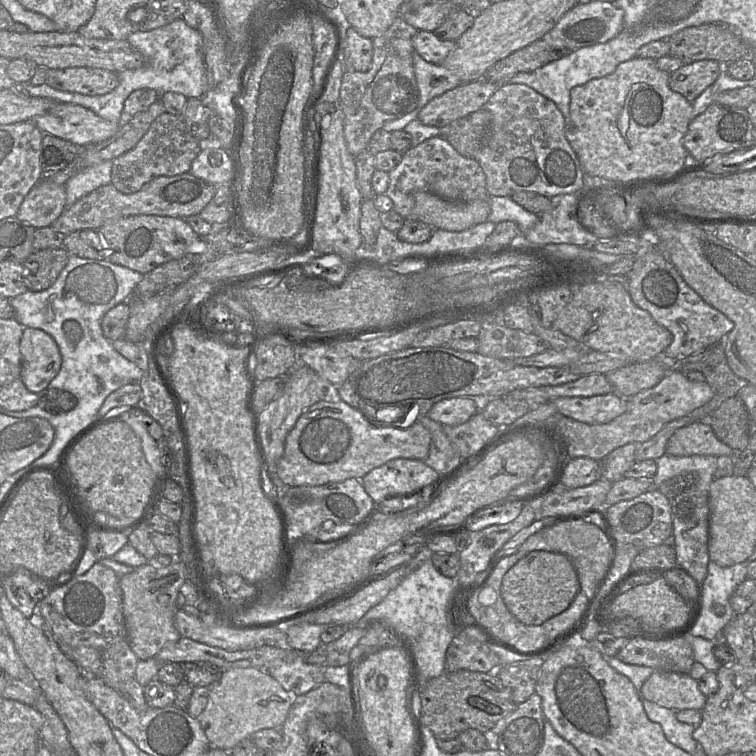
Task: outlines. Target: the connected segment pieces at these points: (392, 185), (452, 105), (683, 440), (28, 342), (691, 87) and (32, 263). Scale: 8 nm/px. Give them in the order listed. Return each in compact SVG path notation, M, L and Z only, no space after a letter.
M435 136L410 148L403 154L402 161L389 172L386 195L393 201L393 209L407 219L414 206L413 195L417 191L433 193L445 200L485 200L491 197L486 187L486 176L479 163L457 152L443 137Z
M485 79L463 83L431 99L417 119L428 126L446 126L484 107L499 86L500 84Z
M696 420L678 428L668 439L665 453L671 456L735 456L735 451L719 440L707 420Z
M25 327L20 341L20 378L31 392L40 393L58 374L62 356L54 338L47 332Z
M699 60L684 64L670 74L669 87L693 102L708 86L712 85L723 65L715 60Z
M64 247L34 251L22 262L29 289L43 291L49 288L68 263L69 257L70 254Z

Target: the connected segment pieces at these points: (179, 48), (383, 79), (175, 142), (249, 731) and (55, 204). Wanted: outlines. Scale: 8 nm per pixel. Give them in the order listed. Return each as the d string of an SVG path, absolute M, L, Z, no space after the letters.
M178 18L165 26L150 31L134 31L129 34L127 40L143 55L146 64L138 69L118 73L118 86L107 94L88 96L64 92L50 87L47 83L39 86L27 83L19 85L19 87L30 96L83 106L99 117L117 124L121 124L125 120L123 108L126 98L137 89L153 89L159 94L175 92L187 98L199 99L208 90L208 75L203 60L203 37L199 31L190 27L183 18Z
M398 15L382 35L372 40L370 68L365 72L344 72L340 88L344 137L348 151L354 157L368 148L373 134L387 121L399 119L416 109L419 90L413 67L412 38L417 32Z
M165 111L151 123L134 148L113 160L111 184L124 194L135 193L156 177L189 172L201 150L200 140L191 135L182 117Z
M253 667L233 668L224 671L220 680L211 686L207 705L197 720L212 748L231 751L241 740L249 738L256 731L280 729L296 696L285 690L267 672Z
M41 179L25 196L15 217L37 229L51 226L65 209L64 185Z

